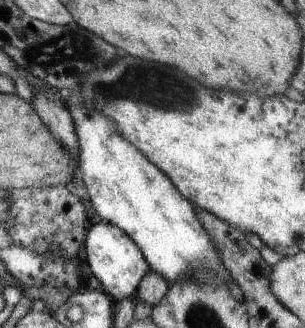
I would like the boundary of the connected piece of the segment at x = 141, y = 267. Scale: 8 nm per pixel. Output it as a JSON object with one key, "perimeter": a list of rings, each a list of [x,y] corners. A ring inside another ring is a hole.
{"perimeter":[[[98,222],[85,232],[83,242],[86,262],[104,290],[113,300],[135,298],[137,286],[151,269],[140,247],[121,228],[109,222]]]}

